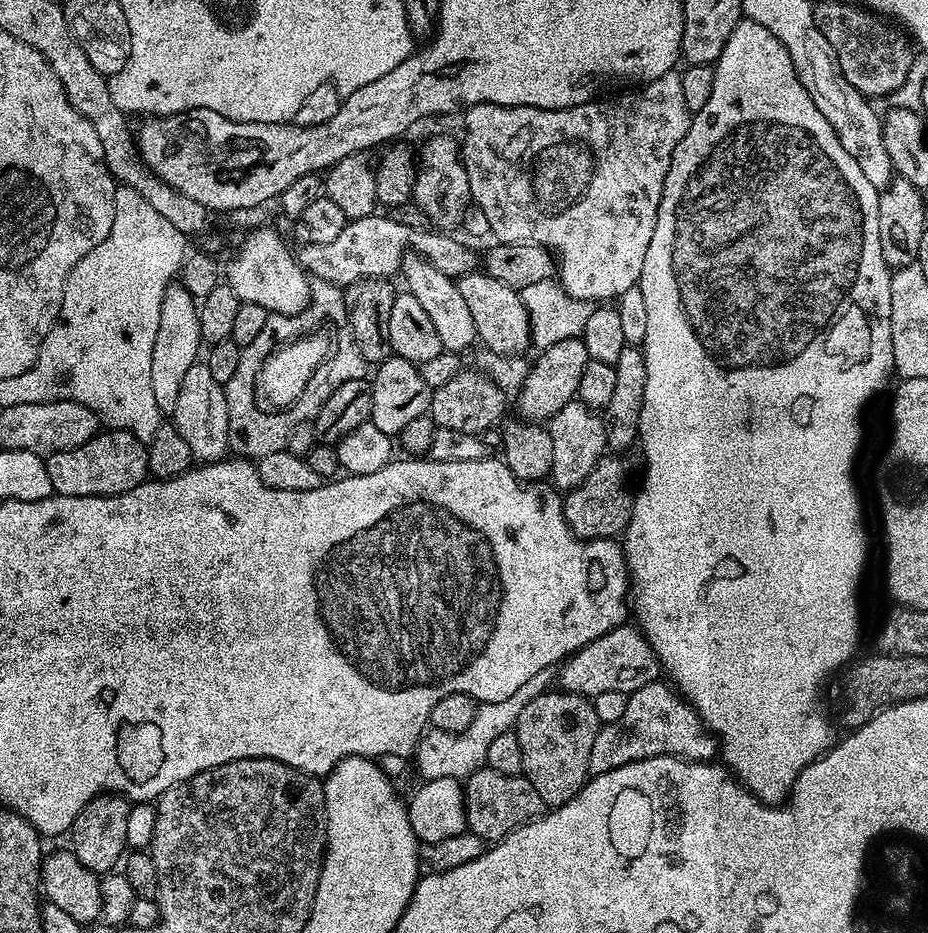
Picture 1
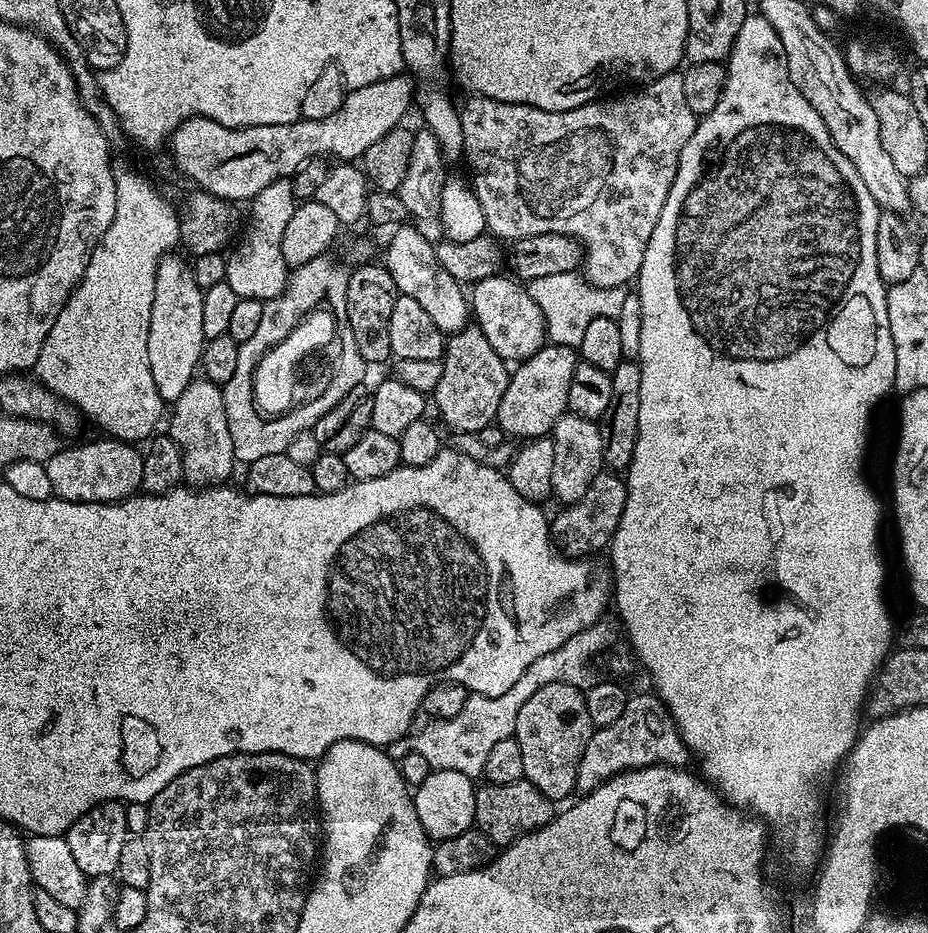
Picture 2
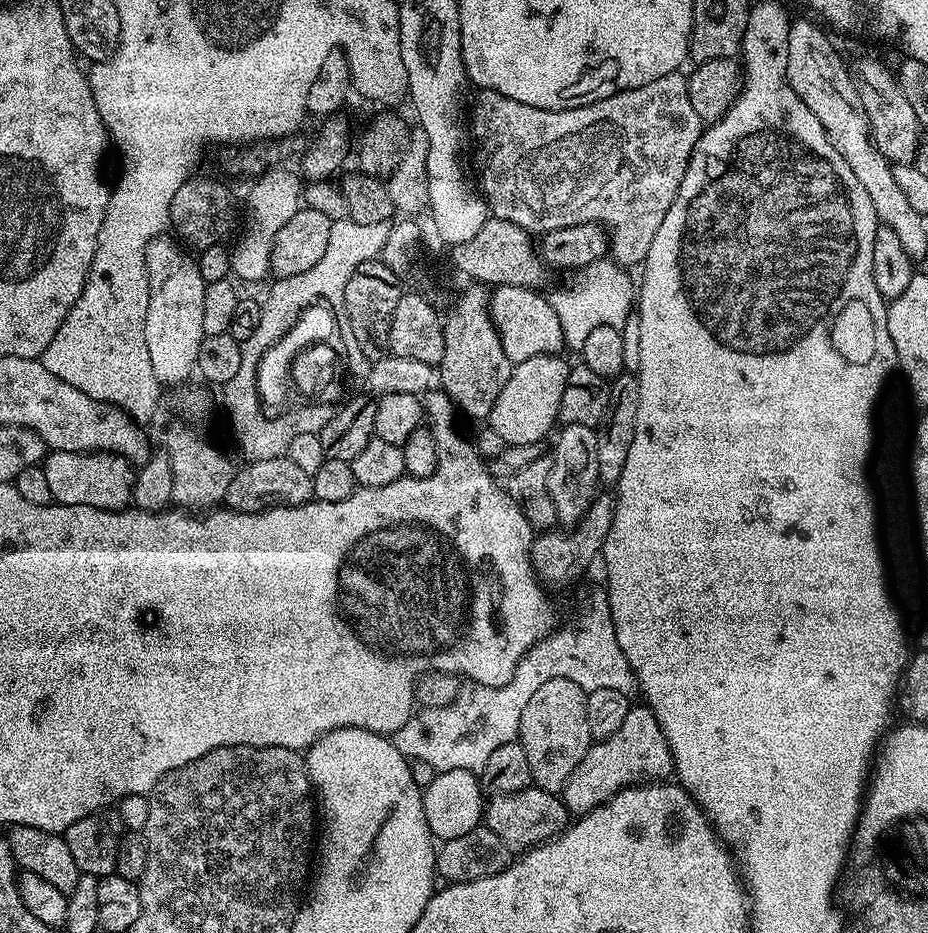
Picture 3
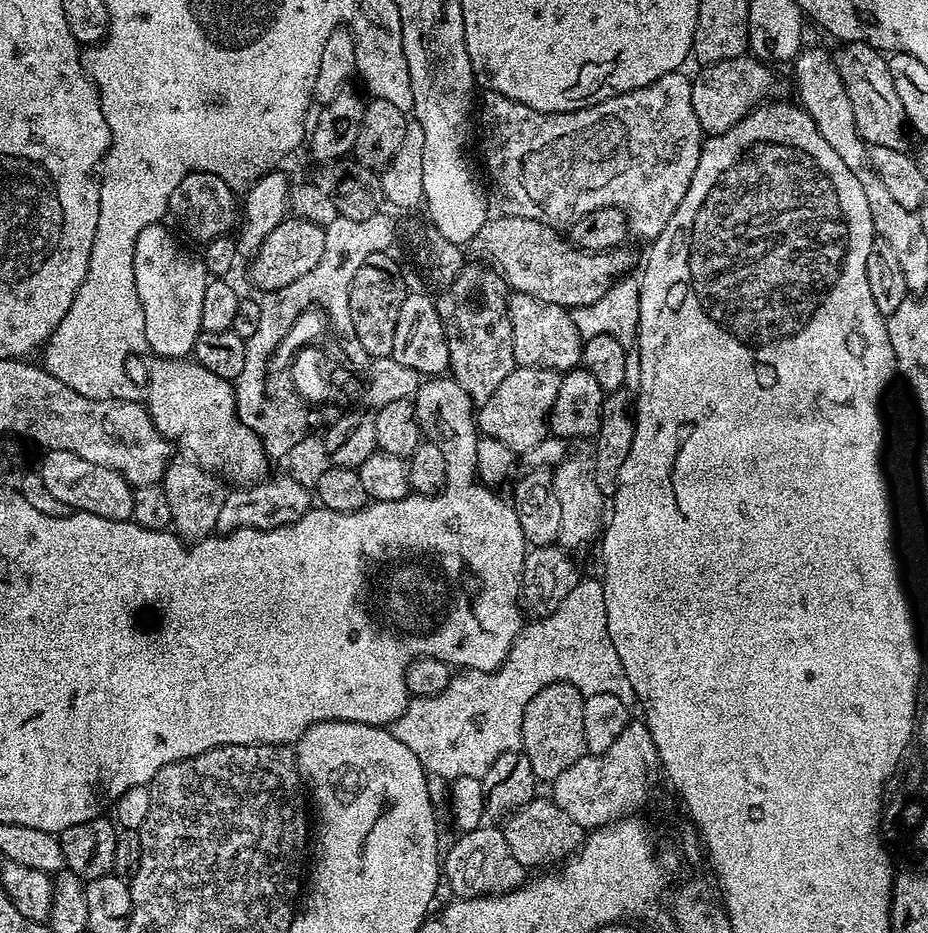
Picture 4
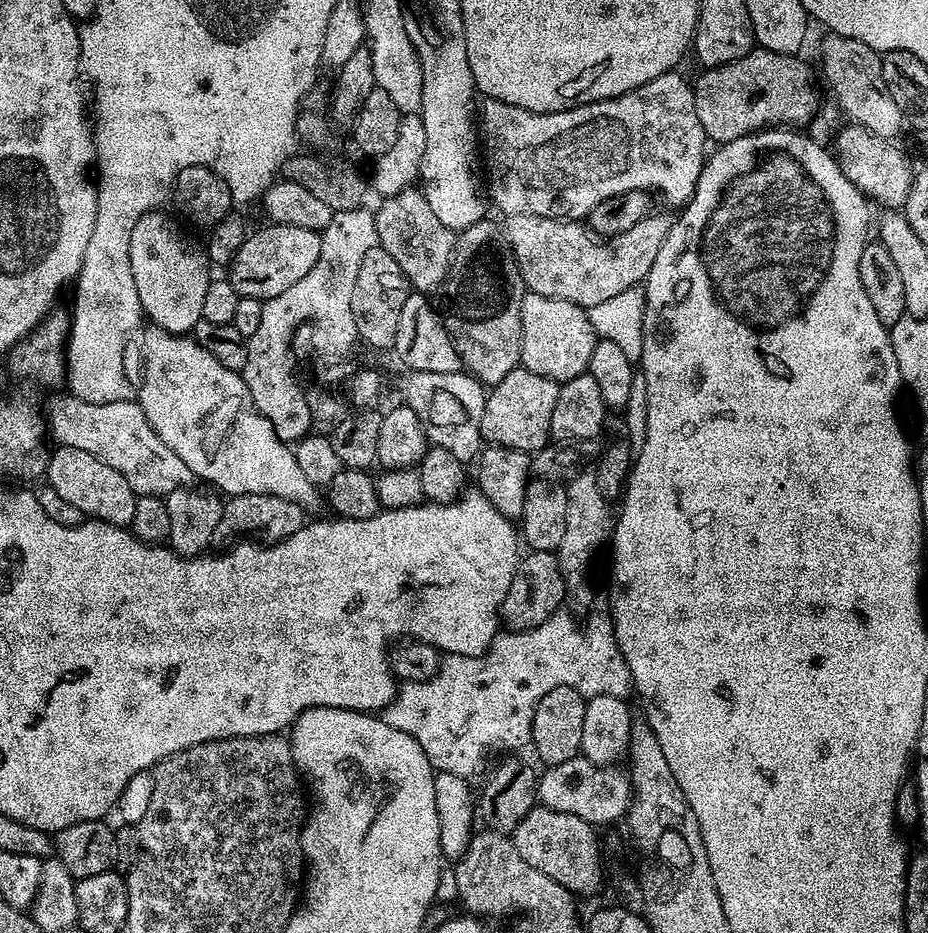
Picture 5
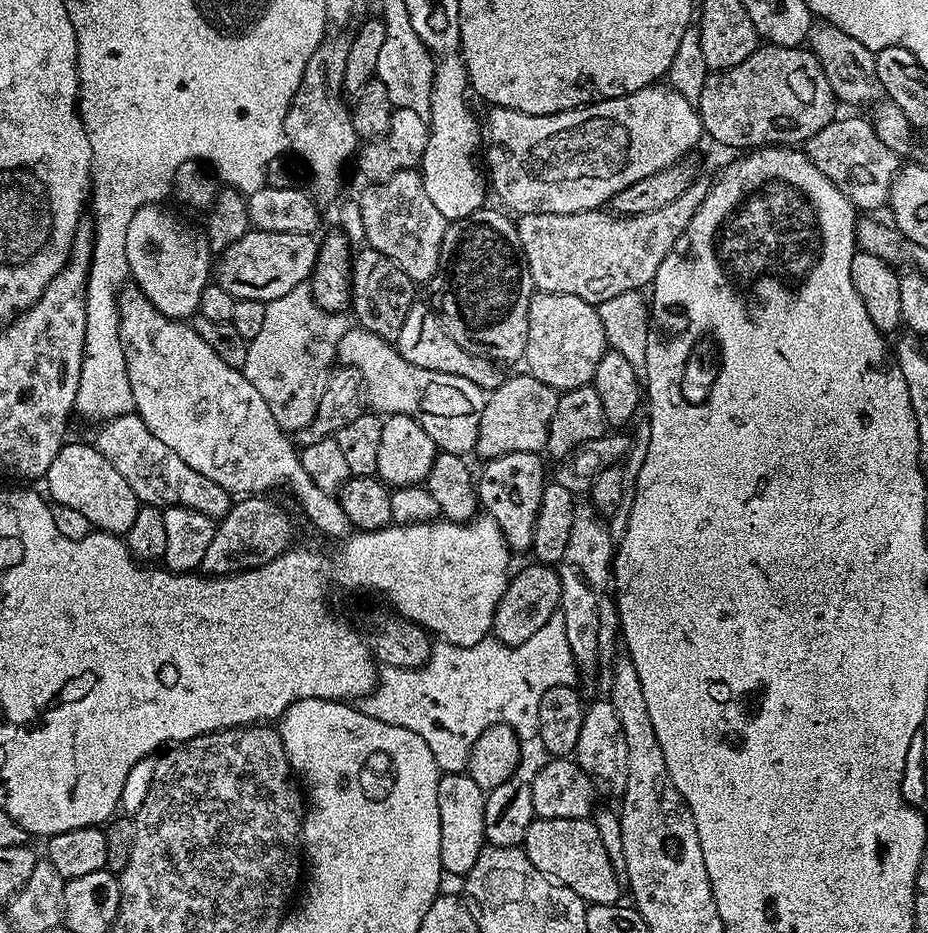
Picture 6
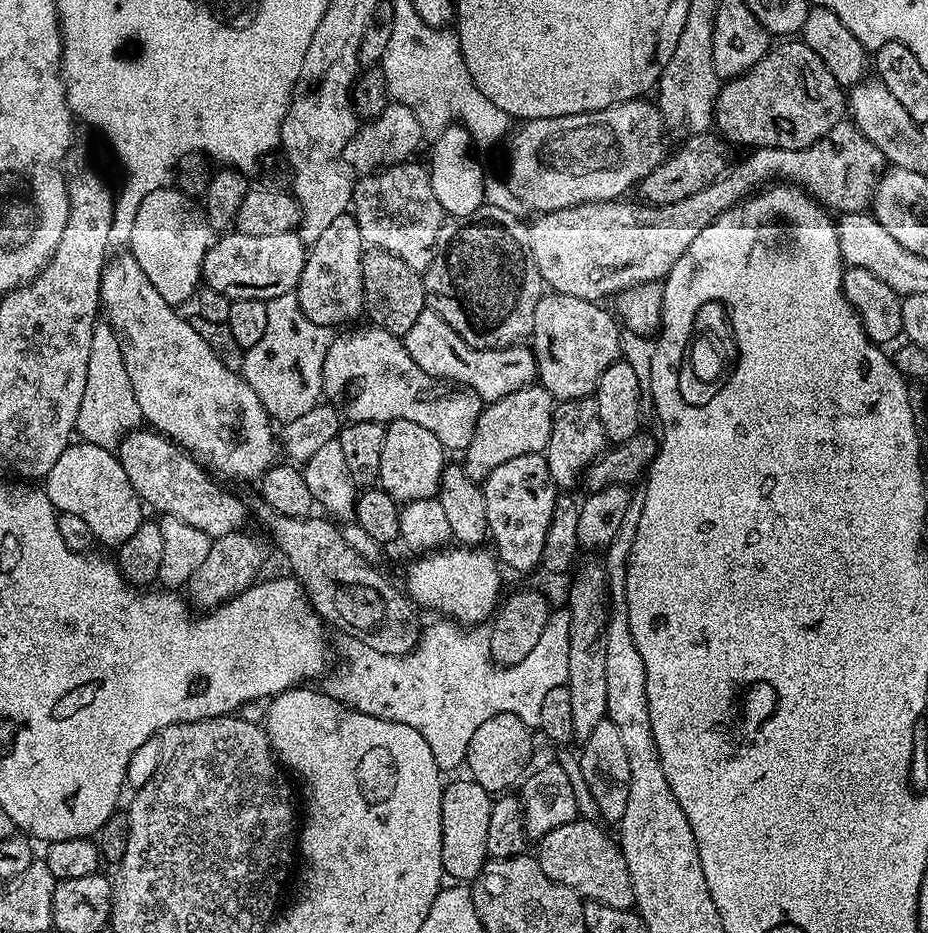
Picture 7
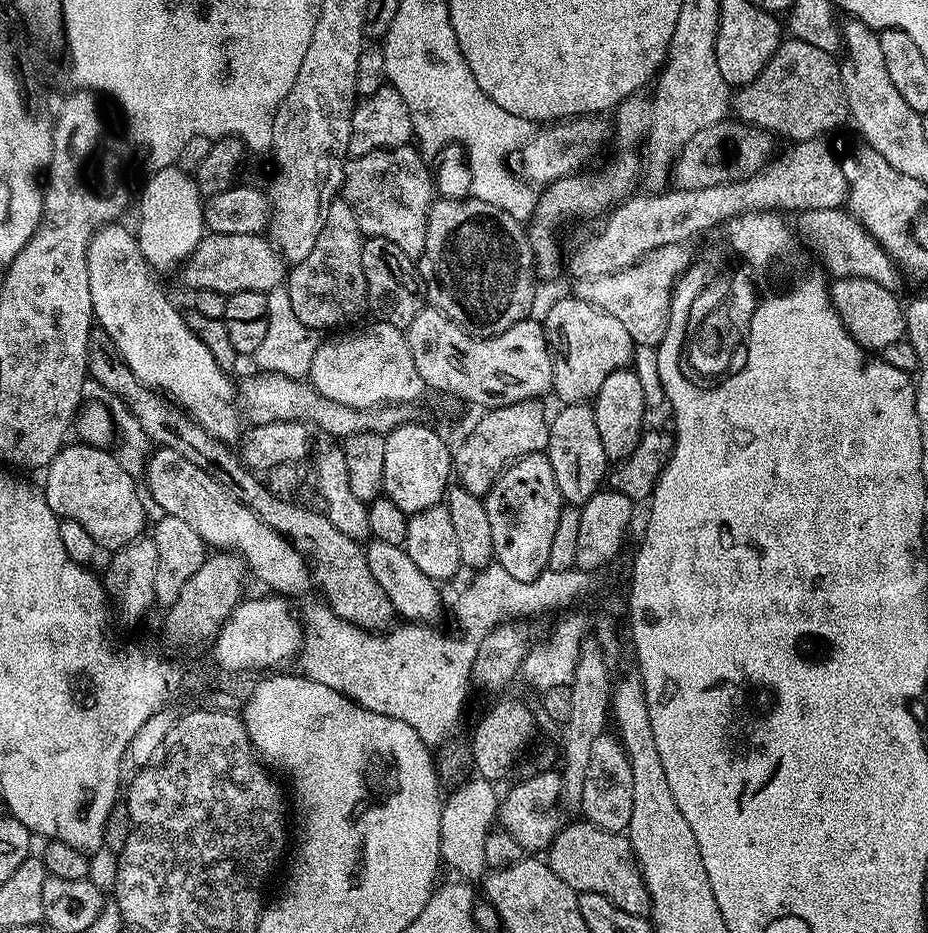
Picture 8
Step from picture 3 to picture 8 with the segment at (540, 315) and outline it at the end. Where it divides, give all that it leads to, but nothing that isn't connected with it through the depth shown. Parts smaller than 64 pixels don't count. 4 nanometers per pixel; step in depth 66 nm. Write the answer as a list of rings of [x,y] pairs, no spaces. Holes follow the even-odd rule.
[[[556,300],[542,317],[544,337],[552,349],[552,387],[564,404],[583,404],[602,390],[606,374],[633,363],[634,345],[622,322],[585,300]]]

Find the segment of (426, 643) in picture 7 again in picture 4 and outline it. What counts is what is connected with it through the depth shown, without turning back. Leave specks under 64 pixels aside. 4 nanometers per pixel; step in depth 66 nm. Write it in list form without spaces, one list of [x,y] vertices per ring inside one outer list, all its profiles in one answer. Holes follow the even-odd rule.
[[[580,579],[574,590],[562,598],[562,606],[558,606],[558,610],[528,623],[521,627],[501,668],[494,672],[457,671],[446,690],[436,696],[412,696],[404,713],[390,725],[394,738],[418,754],[425,772],[440,774],[448,782],[463,776],[484,777],[500,754],[520,748],[522,714],[526,714],[530,698],[551,684],[566,682],[583,696],[614,694],[614,698],[622,698],[626,705],[637,703],[634,686],[630,686],[630,678],[626,678],[626,670],[622,666],[622,658],[618,658],[618,650],[614,650],[614,642],[610,642],[610,630],[606,630],[606,598],[604,585],[599,579]]]

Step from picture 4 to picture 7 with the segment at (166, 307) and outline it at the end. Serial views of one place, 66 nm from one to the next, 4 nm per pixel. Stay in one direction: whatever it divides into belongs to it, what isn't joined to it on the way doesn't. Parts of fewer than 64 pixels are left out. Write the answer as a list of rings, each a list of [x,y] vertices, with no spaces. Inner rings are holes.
[[[162,186],[138,206],[138,218],[134,218],[134,230],[126,241],[127,251],[142,266],[142,274],[150,278],[150,286],[166,298],[166,302],[179,306],[189,300],[201,287],[200,270],[206,250],[214,243],[214,232],[209,227],[203,207],[193,197],[176,186]]]

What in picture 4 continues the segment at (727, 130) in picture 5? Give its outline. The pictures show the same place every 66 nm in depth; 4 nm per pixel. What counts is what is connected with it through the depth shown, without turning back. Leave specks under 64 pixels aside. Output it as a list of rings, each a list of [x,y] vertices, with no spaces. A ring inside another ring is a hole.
[[[751,54],[703,65],[701,72],[691,77],[694,114],[698,114],[700,129],[708,136],[717,136],[749,116],[772,88],[772,72],[768,68],[771,67],[765,61]]]

